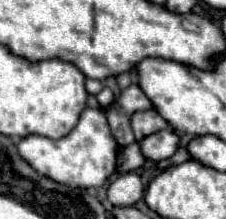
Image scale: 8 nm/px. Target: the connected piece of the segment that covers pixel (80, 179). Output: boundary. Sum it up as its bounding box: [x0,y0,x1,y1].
[18,108,118,190]

